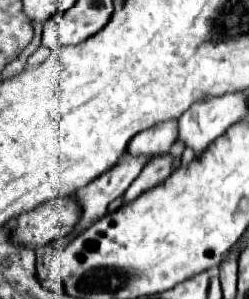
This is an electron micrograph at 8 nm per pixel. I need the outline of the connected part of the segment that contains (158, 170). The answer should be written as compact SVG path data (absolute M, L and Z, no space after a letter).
M169 153L162 154L162 156L156 156L152 158L144 170L140 172L140 176L130 184L130 188L126 190L124 194L124 202L132 202L136 196L140 196L144 190L164 182L170 172L174 170L174 158Z

